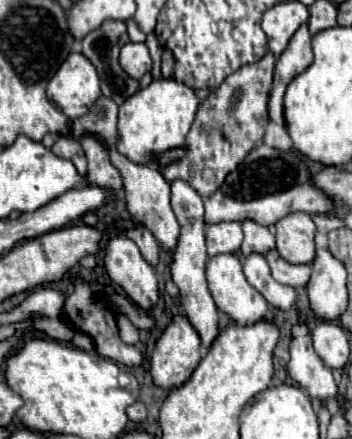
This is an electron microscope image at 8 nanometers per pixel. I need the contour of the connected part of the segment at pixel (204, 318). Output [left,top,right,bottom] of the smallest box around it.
[171,180,219,348]

